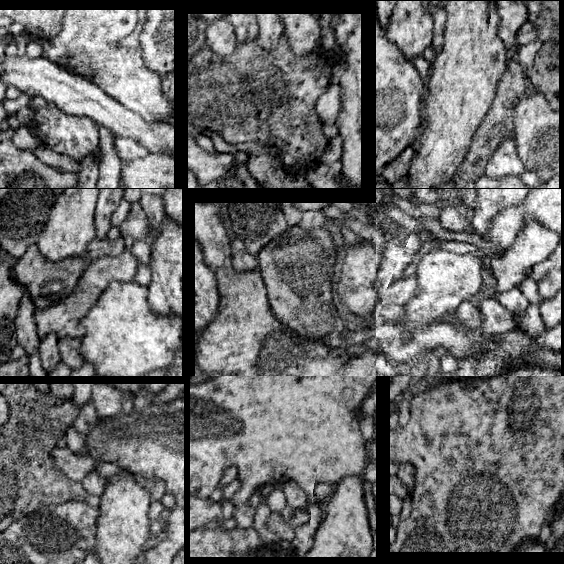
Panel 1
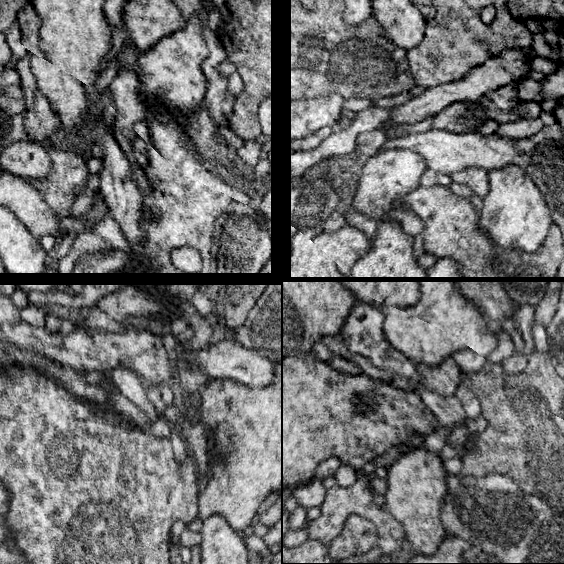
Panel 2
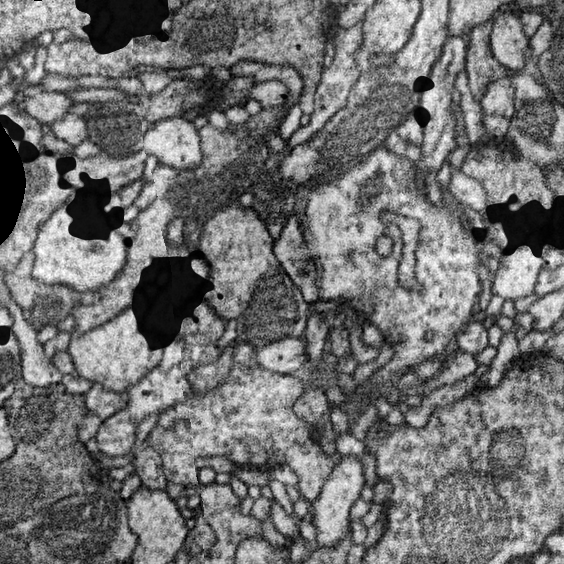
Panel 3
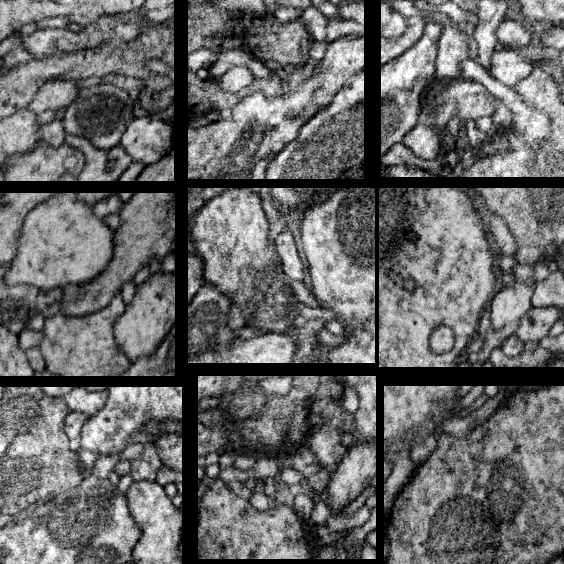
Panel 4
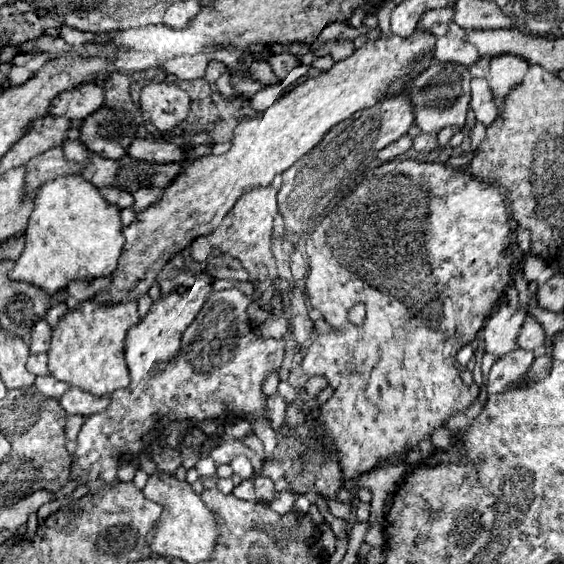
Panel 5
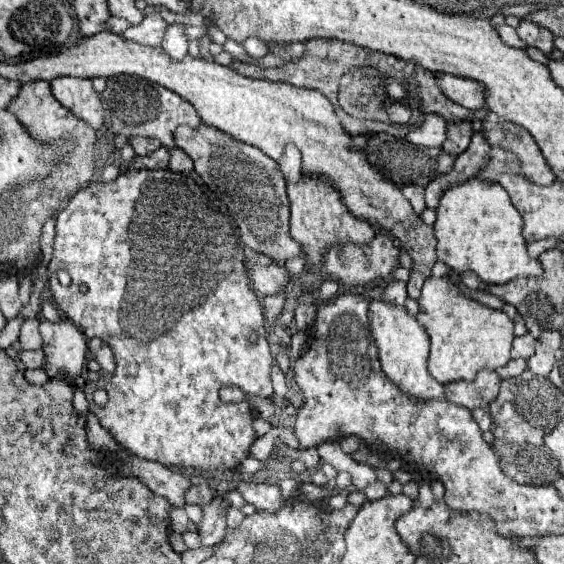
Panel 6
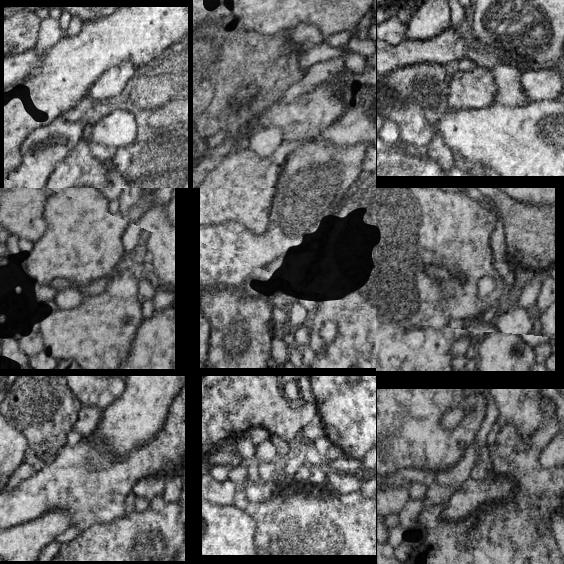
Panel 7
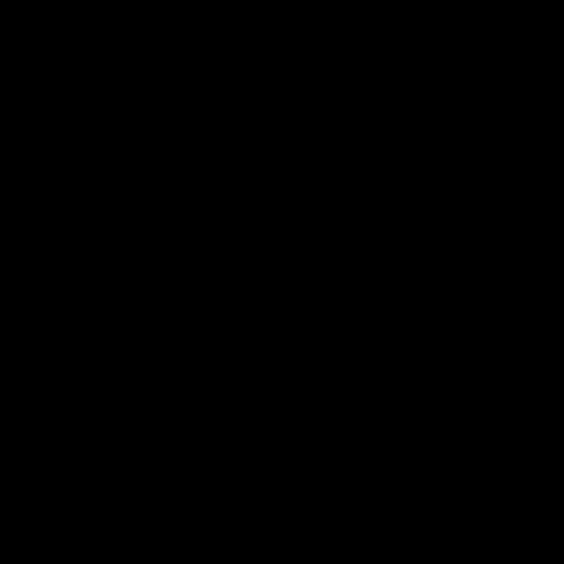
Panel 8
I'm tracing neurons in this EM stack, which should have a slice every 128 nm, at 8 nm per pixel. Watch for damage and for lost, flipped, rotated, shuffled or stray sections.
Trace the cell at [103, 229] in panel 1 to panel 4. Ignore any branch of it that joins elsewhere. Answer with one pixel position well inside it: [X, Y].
[104, 167]

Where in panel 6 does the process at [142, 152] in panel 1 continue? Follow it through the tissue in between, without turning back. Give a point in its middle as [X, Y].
[458, 135]

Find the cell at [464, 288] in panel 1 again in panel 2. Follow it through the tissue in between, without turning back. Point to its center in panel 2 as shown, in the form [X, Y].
[0, 186]

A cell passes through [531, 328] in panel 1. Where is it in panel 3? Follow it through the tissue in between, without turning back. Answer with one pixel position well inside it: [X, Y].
[508, 353]

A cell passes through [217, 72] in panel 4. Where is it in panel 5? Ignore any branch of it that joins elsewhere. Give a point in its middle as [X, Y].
[260, 70]

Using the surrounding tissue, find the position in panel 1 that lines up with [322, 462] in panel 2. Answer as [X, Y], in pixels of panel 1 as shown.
[232, 473]

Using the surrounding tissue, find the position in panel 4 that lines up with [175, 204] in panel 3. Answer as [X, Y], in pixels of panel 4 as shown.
[159, 217]

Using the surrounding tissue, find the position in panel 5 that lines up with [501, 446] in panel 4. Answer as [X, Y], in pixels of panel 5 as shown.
[506, 437]

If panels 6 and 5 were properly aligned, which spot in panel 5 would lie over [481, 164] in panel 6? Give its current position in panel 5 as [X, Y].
[70, 166]

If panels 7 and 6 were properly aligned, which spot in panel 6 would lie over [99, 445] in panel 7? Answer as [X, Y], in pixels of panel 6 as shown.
[473, 447]

